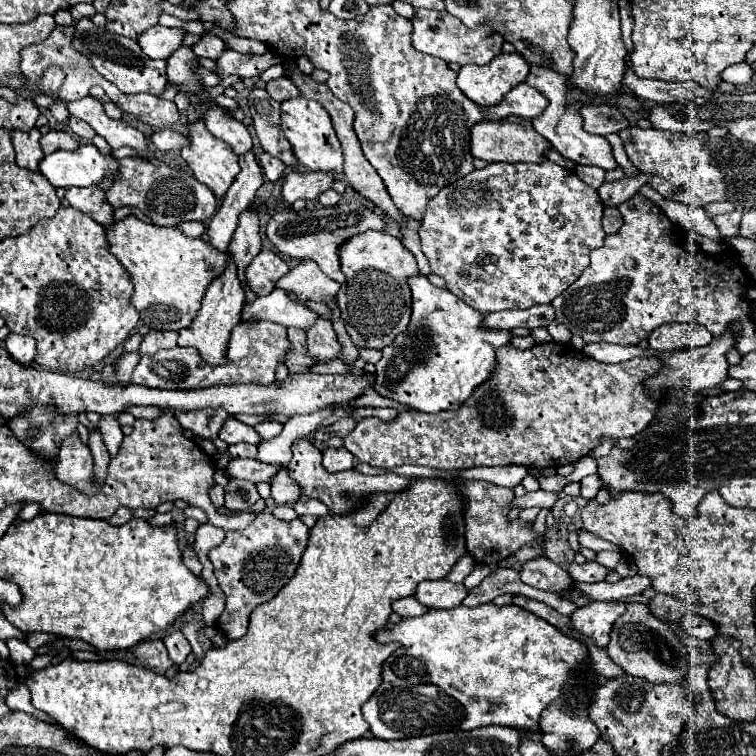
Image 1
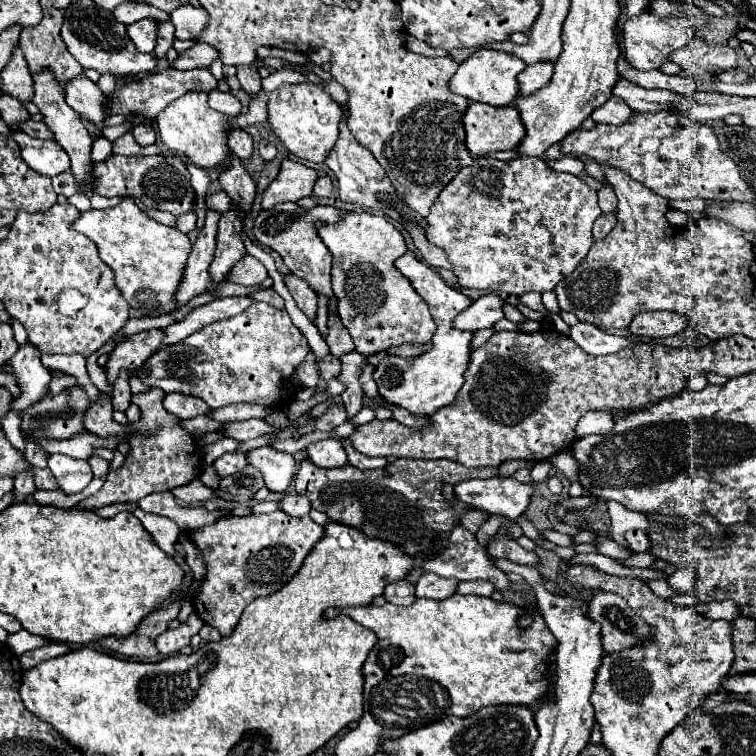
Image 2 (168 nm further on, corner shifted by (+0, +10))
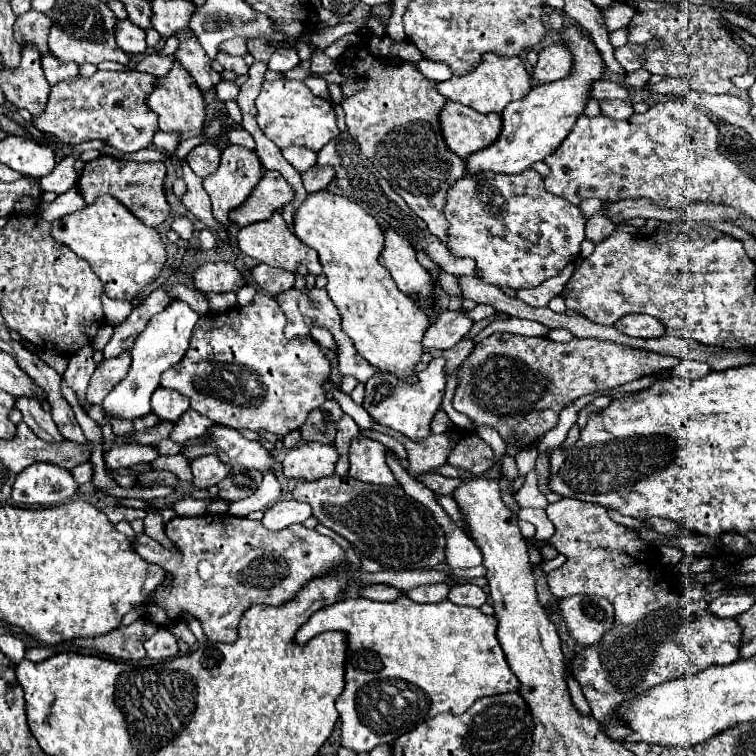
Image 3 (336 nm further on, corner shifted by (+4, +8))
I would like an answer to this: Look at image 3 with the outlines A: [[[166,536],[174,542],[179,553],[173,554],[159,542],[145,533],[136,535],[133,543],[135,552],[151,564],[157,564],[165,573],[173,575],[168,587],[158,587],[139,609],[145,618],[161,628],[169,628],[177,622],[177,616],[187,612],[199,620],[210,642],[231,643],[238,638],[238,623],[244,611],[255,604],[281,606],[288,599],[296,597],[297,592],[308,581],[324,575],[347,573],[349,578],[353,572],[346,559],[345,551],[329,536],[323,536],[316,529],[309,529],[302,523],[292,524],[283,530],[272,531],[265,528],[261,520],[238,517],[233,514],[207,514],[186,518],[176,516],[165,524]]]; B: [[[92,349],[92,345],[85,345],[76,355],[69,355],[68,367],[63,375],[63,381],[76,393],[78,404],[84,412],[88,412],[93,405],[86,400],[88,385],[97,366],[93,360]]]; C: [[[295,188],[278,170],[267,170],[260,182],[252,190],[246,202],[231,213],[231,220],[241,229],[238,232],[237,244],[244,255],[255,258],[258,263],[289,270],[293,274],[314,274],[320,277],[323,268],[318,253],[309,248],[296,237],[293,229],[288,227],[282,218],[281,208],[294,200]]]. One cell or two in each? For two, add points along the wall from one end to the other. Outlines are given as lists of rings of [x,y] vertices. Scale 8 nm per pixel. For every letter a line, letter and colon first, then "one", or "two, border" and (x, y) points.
A: one
B: one
C: two, border (279, 210), (277, 209), (265, 219), (254, 221), (241, 227)

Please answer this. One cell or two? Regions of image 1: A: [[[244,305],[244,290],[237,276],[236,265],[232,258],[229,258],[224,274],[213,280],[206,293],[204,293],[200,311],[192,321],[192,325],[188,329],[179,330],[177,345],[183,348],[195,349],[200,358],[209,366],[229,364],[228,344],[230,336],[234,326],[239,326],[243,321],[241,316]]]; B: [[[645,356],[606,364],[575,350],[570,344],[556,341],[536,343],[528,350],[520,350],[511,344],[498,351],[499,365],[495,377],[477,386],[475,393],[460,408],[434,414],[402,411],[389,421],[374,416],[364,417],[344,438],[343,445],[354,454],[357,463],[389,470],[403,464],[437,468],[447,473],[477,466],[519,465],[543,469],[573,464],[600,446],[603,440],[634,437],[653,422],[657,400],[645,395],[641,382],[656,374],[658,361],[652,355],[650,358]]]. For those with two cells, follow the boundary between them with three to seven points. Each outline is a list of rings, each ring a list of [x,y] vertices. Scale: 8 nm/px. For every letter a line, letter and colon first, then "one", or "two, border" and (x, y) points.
A: one
B: one

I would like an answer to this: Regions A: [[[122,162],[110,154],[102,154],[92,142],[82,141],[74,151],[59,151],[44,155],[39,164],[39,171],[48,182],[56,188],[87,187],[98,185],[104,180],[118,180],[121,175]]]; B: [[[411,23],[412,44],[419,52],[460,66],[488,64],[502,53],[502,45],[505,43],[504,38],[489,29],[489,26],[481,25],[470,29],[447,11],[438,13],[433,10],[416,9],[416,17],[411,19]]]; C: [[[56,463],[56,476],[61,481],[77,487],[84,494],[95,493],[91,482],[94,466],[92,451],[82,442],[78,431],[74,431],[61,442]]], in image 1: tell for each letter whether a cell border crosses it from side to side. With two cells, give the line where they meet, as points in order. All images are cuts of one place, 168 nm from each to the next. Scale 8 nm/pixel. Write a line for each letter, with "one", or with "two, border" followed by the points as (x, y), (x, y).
A: one
B: one
C: one

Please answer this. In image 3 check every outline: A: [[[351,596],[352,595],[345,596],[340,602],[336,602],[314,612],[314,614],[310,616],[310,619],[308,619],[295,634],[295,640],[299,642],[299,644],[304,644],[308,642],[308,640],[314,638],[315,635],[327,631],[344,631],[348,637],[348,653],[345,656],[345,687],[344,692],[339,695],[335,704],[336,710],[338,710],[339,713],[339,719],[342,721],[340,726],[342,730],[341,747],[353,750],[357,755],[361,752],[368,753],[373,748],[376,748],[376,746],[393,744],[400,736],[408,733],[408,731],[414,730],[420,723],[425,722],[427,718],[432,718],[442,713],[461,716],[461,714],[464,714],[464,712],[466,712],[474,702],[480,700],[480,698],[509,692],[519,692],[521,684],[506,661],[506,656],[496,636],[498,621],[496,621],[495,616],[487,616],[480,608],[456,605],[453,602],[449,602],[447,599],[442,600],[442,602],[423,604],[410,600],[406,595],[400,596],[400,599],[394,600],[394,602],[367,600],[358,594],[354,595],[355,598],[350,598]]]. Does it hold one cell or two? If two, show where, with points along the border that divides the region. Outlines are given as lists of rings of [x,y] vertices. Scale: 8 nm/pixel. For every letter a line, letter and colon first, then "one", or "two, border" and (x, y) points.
A: one

